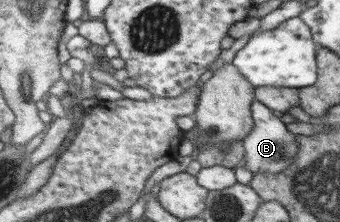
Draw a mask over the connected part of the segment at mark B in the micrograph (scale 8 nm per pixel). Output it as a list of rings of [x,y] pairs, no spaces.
[[[254,99],[252,103],[253,127],[243,140],[244,167],[254,174],[275,174],[288,167],[297,153],[296,137],[284,131],[284,125],[272,115],[272,110]]]

